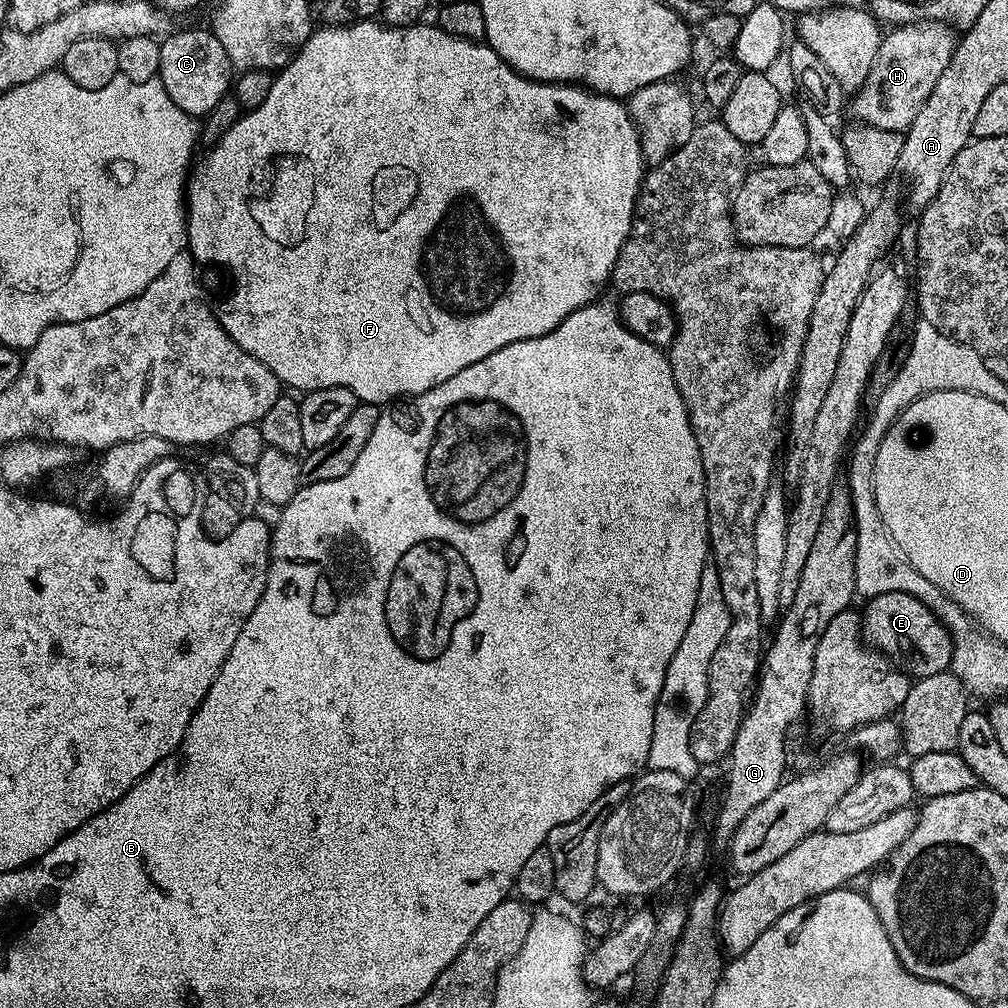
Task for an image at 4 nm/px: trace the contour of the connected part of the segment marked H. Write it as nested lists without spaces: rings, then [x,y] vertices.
[[[919,23],[901,24],[883,33],[880,49],[870,66],[864,84],[851,97],[852,112],[861,124],[869,124],[878,130],[890,130],[901,134],[908,131],[914,118],[925,111],[926,105],[932,99],[934,82],[938,82],[938,74],[942,67],[942,56],[936,48],[920,48]]]

